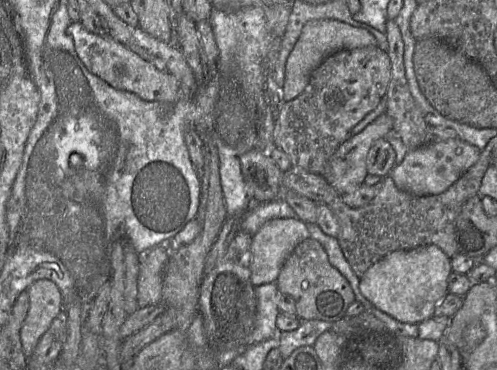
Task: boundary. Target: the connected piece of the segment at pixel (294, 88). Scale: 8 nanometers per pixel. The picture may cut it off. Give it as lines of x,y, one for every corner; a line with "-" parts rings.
324,19
308,21
286,62
285,81
279,94
282,101
290,101
306,89
313,71
330,54
339,50
352,50
367,46
378,46
377,39
367,30
338,20

